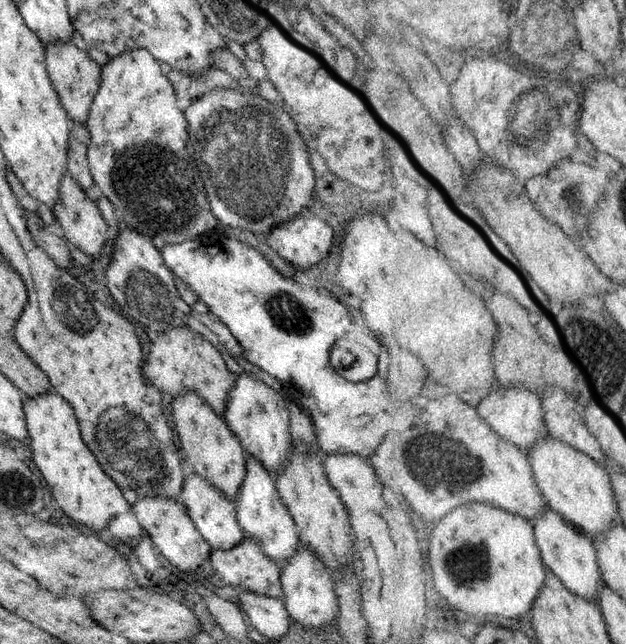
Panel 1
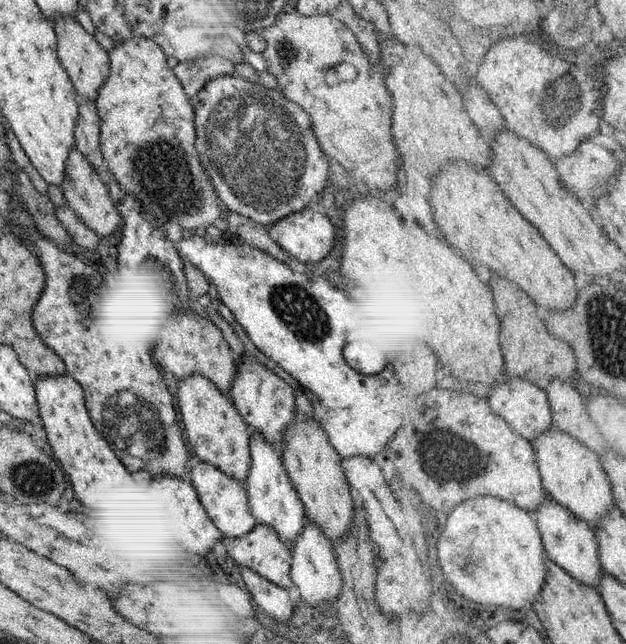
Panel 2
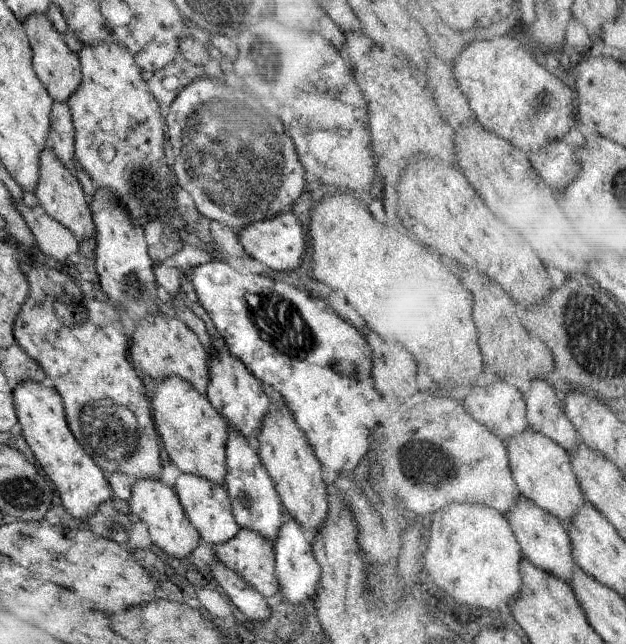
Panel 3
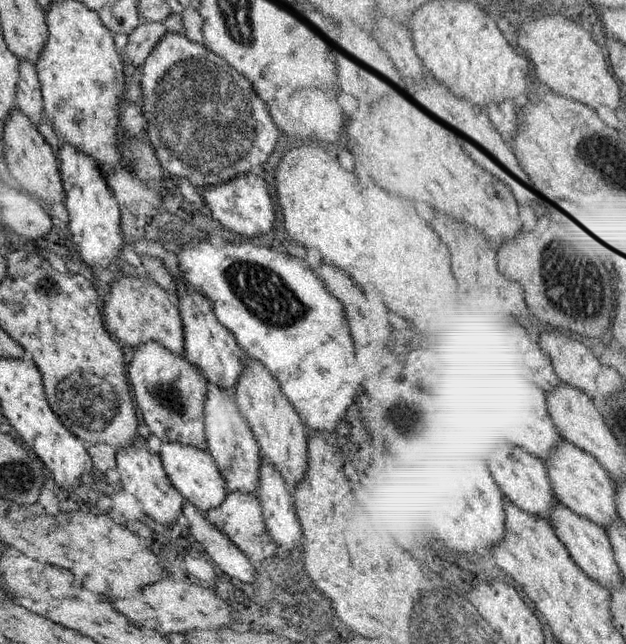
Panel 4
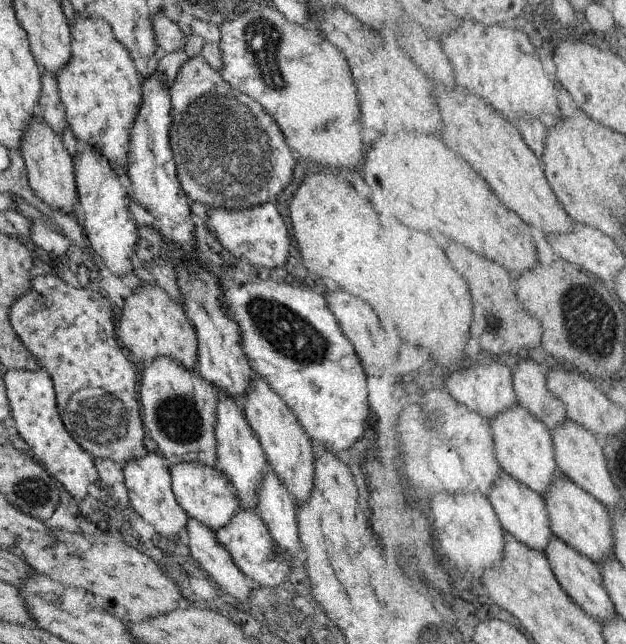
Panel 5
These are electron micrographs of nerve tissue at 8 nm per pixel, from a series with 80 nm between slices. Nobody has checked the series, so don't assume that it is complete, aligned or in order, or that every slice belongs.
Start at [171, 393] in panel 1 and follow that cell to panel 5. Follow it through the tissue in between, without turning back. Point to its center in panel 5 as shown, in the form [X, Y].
[150, 325]

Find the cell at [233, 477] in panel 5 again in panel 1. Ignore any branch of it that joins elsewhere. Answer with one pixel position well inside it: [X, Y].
[258, 510]

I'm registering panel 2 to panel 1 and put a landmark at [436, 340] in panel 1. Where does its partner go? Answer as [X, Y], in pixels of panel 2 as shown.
[449, 336]

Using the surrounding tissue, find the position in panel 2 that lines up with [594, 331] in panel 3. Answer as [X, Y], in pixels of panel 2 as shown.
[613, 324]

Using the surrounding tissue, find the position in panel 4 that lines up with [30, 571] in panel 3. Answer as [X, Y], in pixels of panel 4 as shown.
[21, 555]

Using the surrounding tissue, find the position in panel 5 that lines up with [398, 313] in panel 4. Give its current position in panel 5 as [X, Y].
[416, 354]

